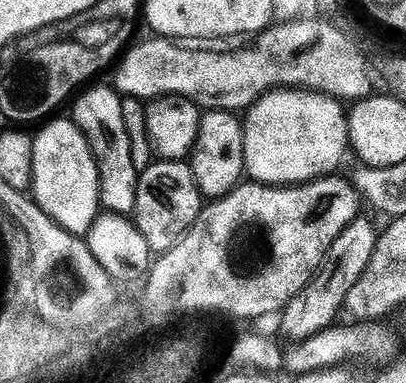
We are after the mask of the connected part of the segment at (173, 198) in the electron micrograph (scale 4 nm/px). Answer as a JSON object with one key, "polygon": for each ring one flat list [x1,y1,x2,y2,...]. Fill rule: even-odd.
{"polygon":[[158,159,141,170,132,220,137,225,140,235,144,235,151,254,167,253,169,249,182,242,186,238,186,232,202,214,203,208,204,198,198,190,194,170,185,160]]}

